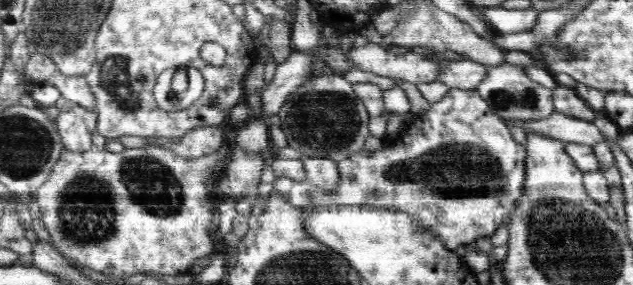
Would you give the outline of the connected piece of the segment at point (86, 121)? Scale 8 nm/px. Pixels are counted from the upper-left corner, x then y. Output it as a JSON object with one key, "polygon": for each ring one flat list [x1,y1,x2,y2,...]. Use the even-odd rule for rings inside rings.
{"polygon":[[78,105,70,106,54,121,62,138,63,151,86,153,99,143,97,139,97,113]]}

